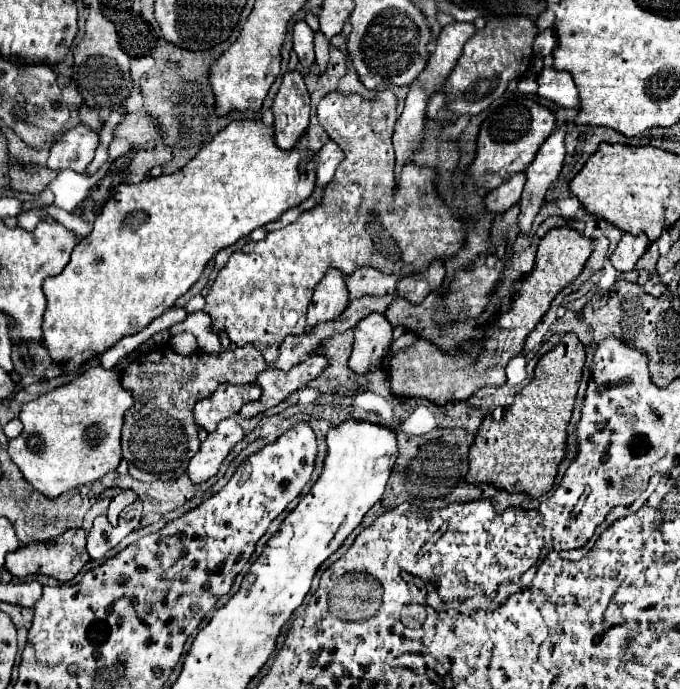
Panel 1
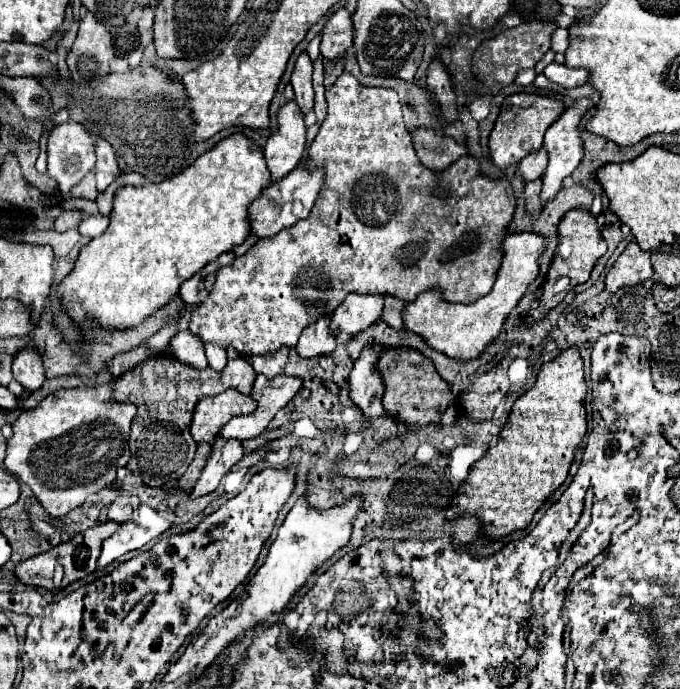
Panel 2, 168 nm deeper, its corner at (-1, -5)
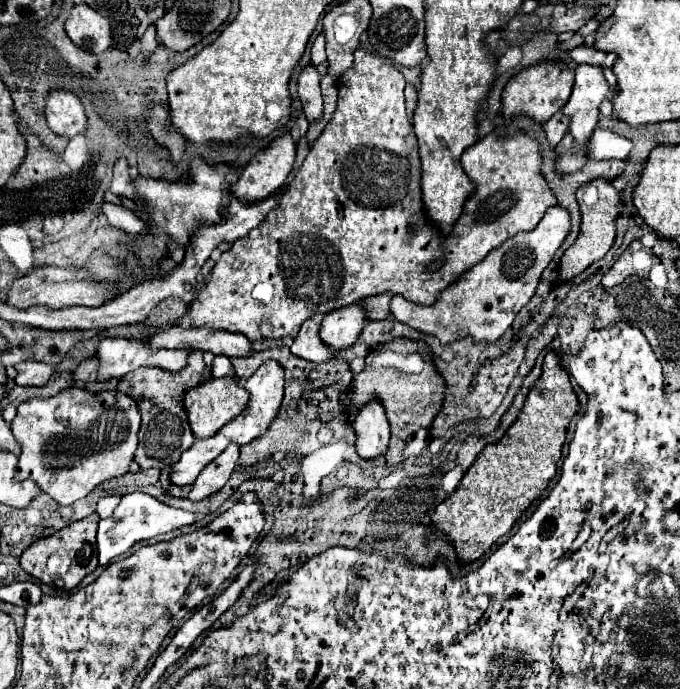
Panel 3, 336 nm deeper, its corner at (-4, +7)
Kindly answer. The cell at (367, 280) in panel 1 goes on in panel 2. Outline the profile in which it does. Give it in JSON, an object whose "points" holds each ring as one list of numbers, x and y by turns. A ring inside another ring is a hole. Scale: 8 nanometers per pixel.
{"points":[[349,294,345,302,333,312,329,328,335,336,339,334,357,336,359,332,375,324,381,318,381,312,383,312,383,296]]}

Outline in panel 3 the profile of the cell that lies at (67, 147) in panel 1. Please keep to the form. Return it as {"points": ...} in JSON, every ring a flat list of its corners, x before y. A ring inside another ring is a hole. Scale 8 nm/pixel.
{"points":[[54,90,46,102,48,128,60,138,74,138,86,132,86,114,80,100,68,90]]}

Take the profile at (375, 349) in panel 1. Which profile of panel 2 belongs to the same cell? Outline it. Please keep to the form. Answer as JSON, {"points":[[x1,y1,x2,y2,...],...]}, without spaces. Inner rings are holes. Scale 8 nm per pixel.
{"points":[[373,346,363,348,359,360,353,364,353,370,349,374,349,386,351,386,349,396,353,404,357,404,357,408,361,410,365,426,369,426,373,420,385,414,381,404,385,386,379,372,375,370,377,358,379,350,373,350]]}

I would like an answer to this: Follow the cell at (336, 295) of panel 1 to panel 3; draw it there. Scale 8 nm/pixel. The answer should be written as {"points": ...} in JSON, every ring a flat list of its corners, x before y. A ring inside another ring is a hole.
{"points":[[308,318,302,328,300,334,294,338,294,344,290,346,290,352,298,358,310,360,310,362,324,362,332,358,332,350,328,346,324,346,324,342,320,340,320,324,314,318]]}

